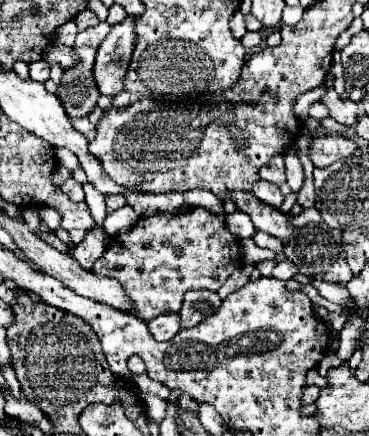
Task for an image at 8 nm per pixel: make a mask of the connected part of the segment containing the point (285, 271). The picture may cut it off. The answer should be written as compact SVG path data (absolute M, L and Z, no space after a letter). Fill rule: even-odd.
M280 260L276 264L276 268L272 270L272 278L276 278L276 280L290 280L294 274L296 274L296 266L292 266L292 262L284 262L284 260Z

